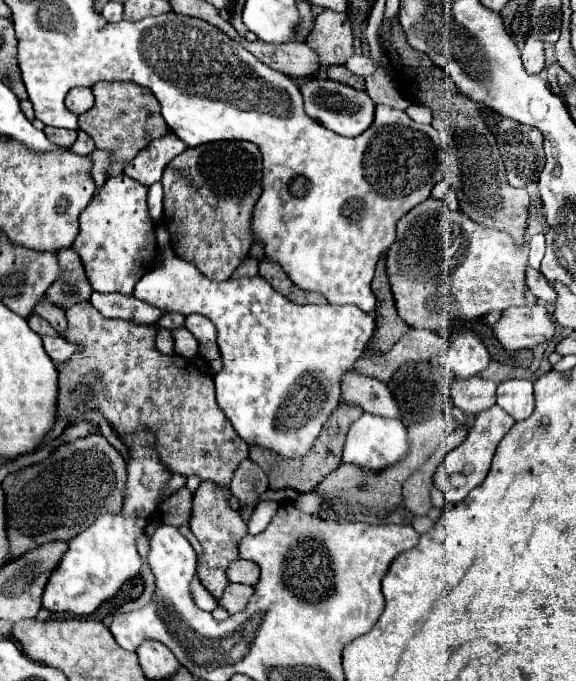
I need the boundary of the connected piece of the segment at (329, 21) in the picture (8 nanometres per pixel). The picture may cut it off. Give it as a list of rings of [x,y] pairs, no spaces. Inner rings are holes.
[[[323,10],[305,42],[319,54],[323,66],[345,64],[347,56],[353,56],[353,34],[347,14]]]

